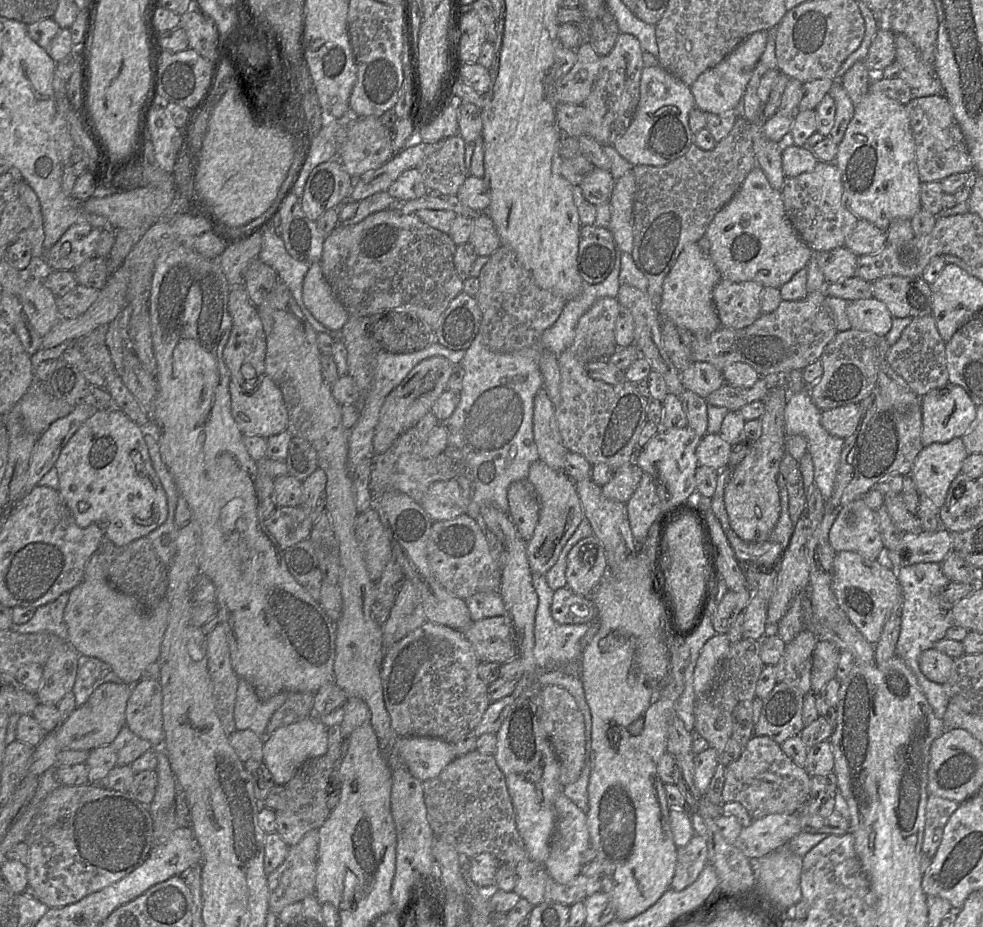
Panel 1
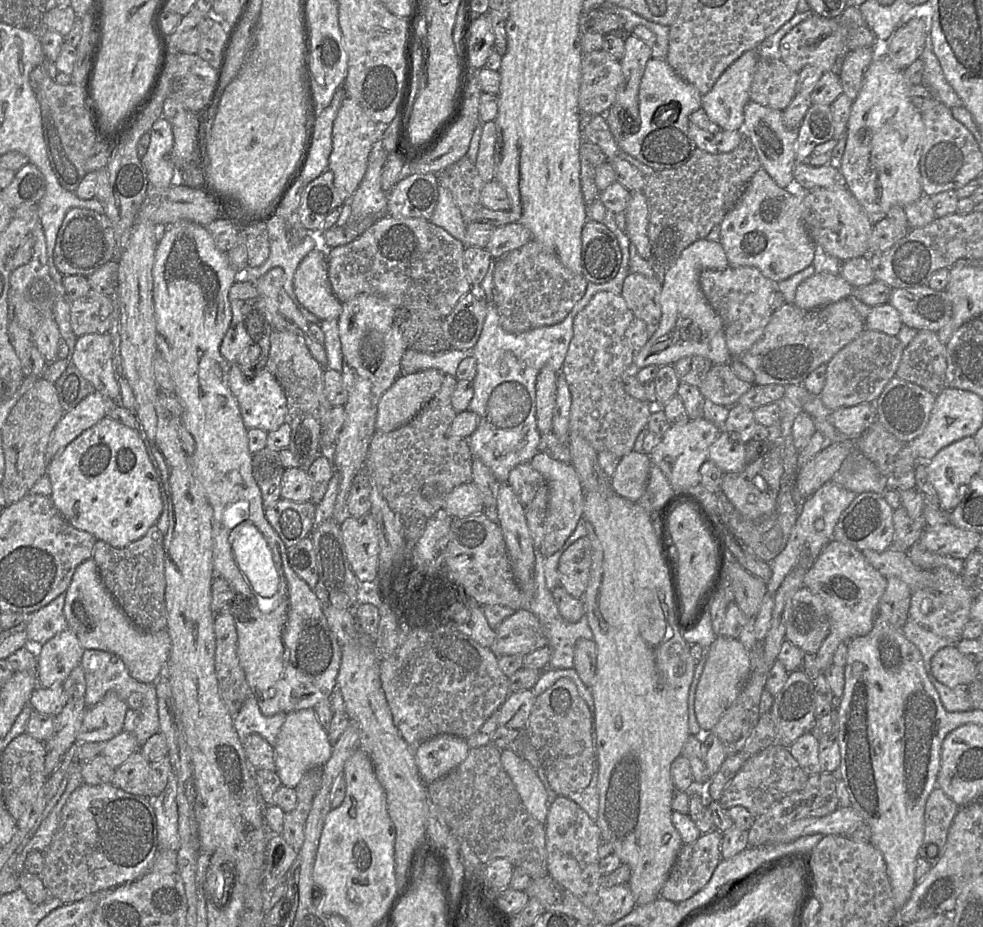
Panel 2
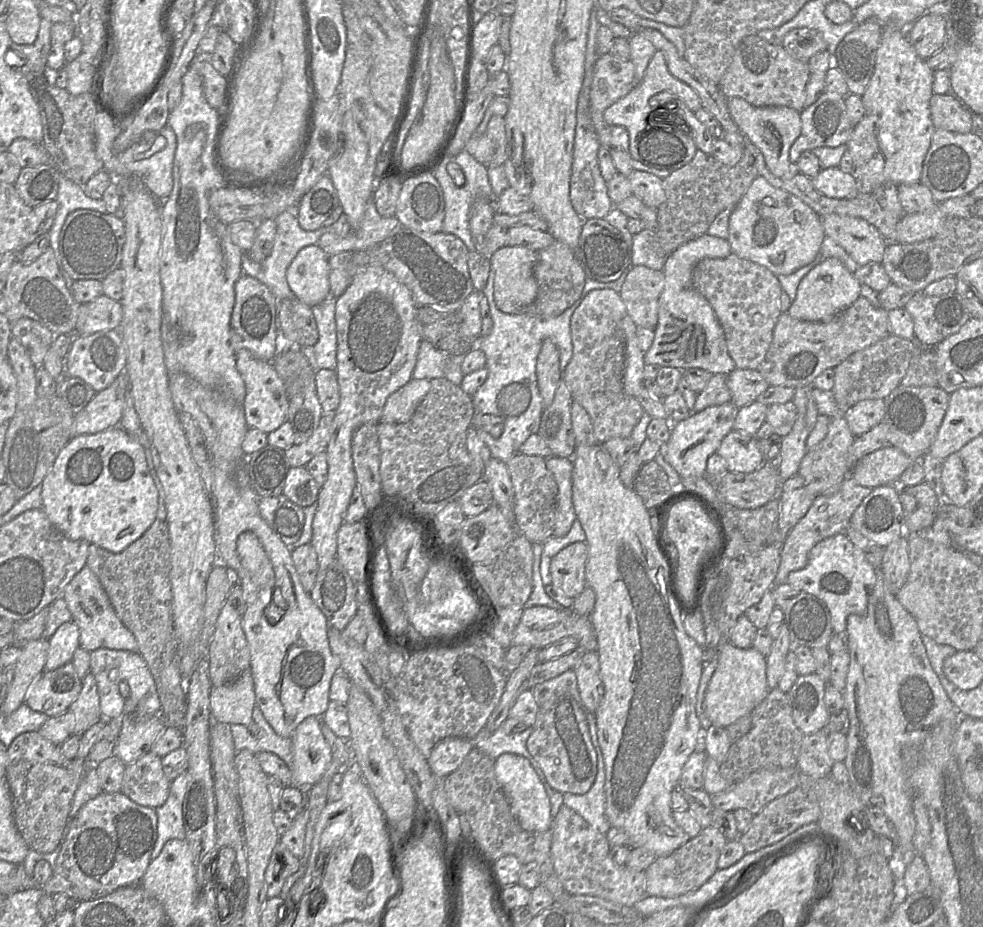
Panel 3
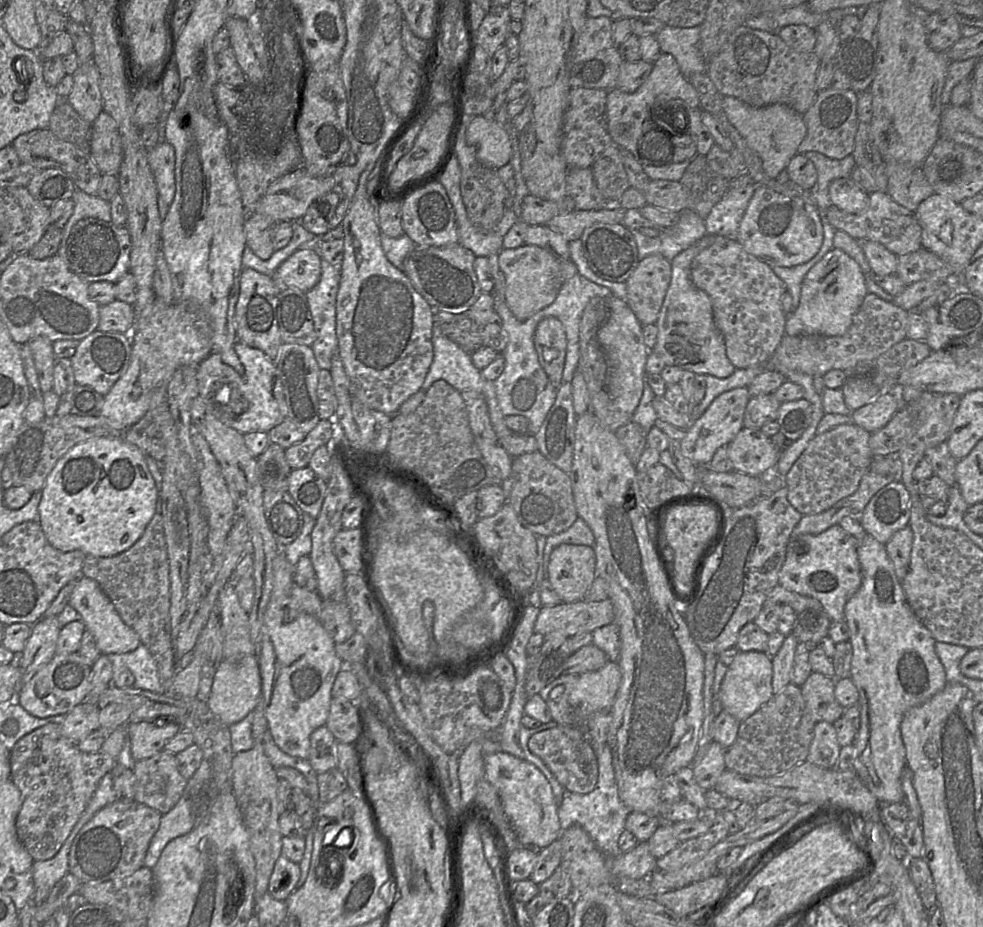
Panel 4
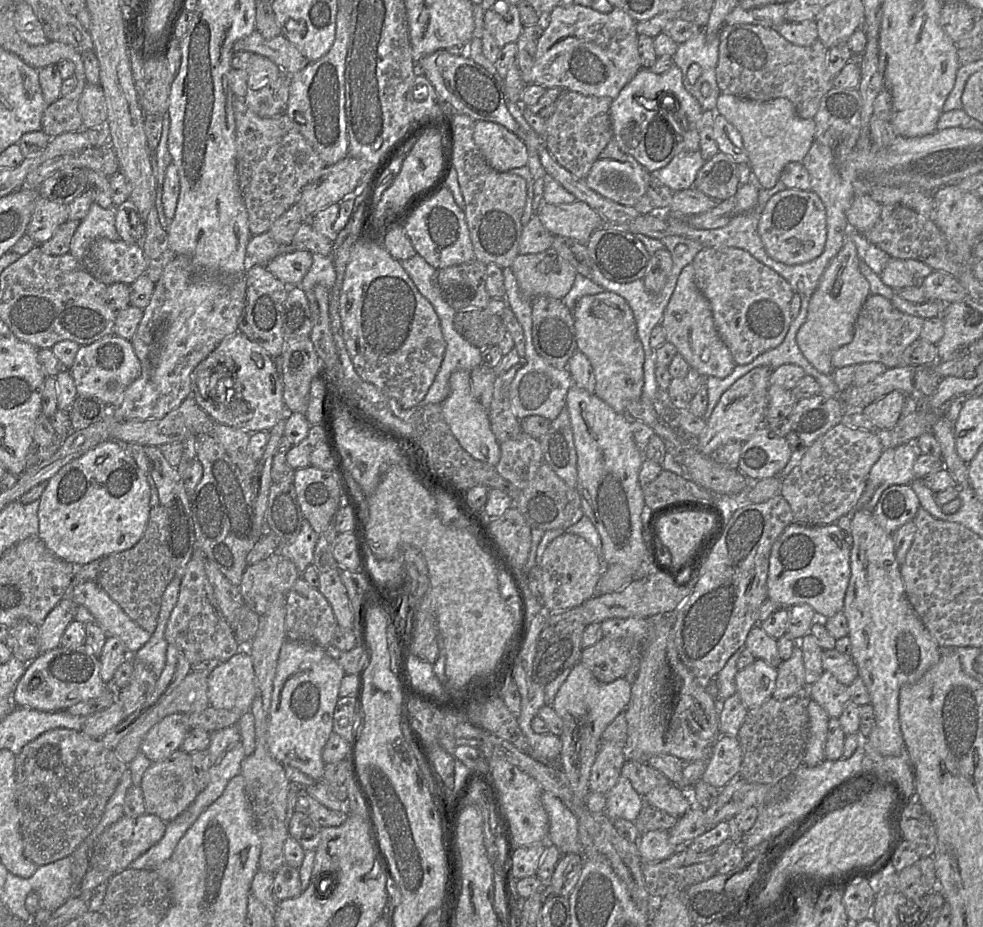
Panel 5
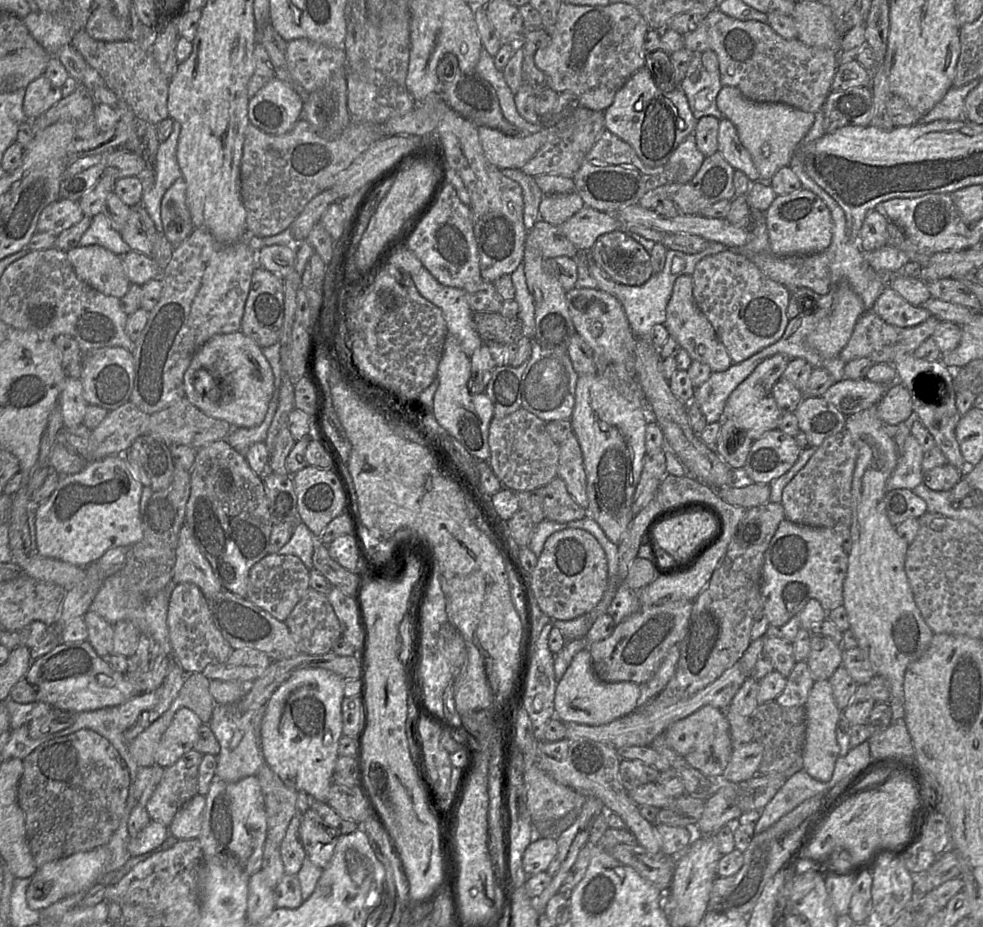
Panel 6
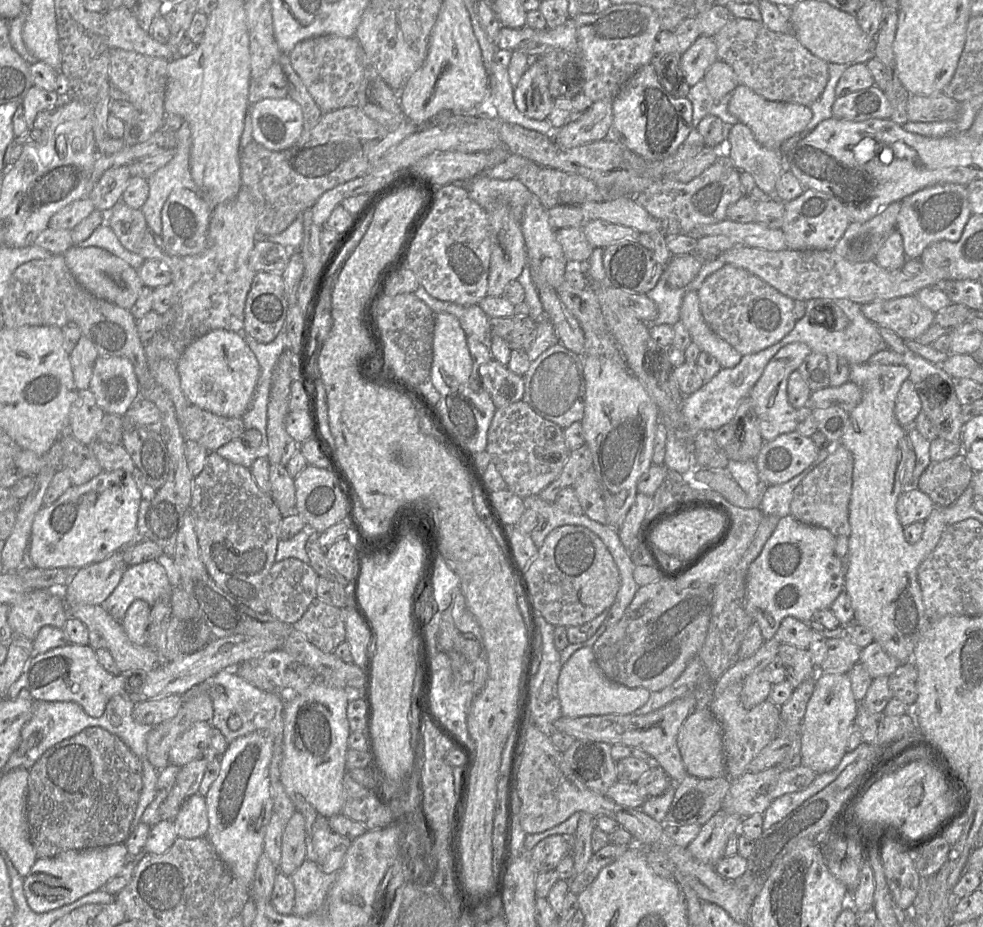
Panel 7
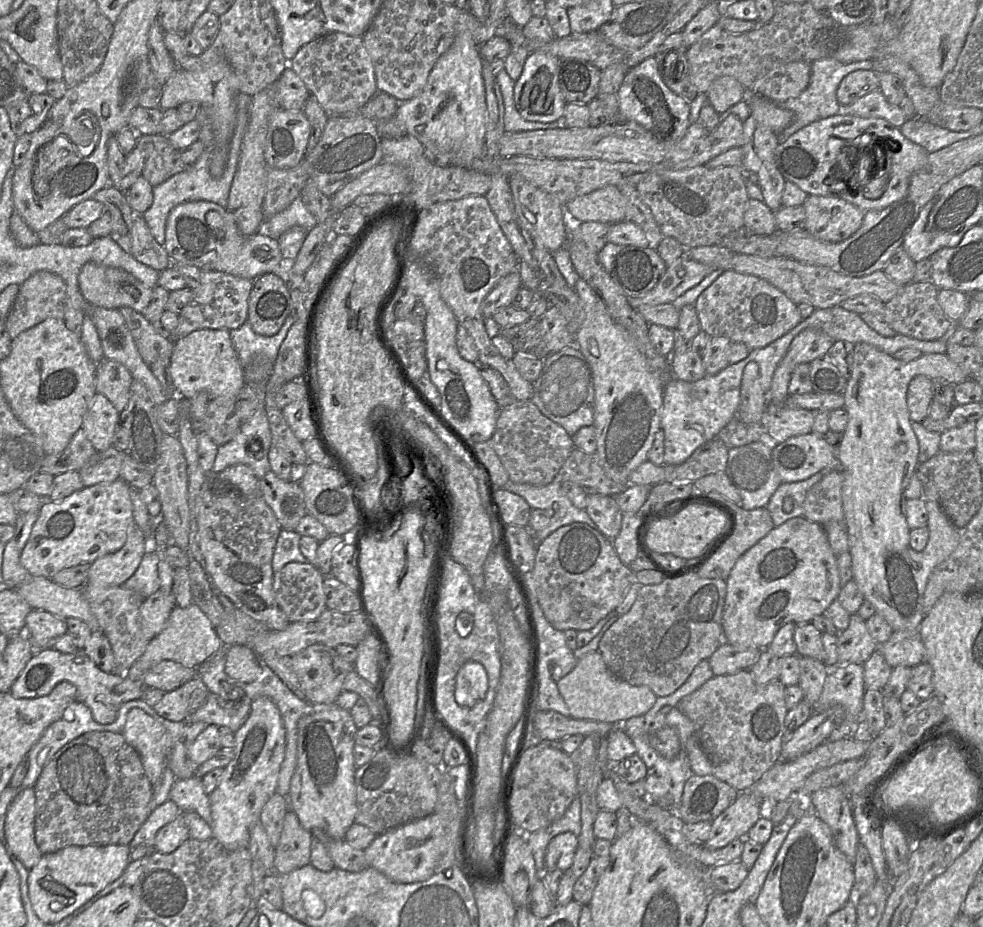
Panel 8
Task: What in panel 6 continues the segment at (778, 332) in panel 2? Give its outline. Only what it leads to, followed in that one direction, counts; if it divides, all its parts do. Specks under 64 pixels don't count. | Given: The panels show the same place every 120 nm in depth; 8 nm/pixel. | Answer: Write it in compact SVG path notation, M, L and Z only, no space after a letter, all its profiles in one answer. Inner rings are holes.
M873 309L864 311L857 320L847 345L842 349L838 357L845 364L854 359L869 358L875 364L887 363L894 365L895 360L899 360L901 356L913 353L922 342L930 338L939 322L940 320L932 315L929 319L916 326L898 327L885 322Z

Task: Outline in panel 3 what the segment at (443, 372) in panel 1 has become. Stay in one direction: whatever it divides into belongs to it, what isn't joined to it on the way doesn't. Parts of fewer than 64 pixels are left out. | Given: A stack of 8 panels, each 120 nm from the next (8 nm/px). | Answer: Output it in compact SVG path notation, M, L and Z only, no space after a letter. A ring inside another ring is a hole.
M411 378L405 385L387 398L382 410L381 422L401 424L409 421L431 387L429 379Z

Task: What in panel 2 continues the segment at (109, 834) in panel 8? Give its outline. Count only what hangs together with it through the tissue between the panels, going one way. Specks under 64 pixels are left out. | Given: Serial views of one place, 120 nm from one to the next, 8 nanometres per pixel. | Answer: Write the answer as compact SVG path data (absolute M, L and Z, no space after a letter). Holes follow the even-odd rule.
M28 733L15 737L1 753L1 782L5 805L15 819L19 830L36 832L46 818L44 786L48 780L45 771L47 750L44 742Z

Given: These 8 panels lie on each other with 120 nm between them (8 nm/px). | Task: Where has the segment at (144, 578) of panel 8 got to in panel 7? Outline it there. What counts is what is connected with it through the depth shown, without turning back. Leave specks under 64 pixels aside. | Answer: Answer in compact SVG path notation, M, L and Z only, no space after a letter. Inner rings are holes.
M149 560L128 566L117 587L100 605L121 621L135 600L143 600L152 607L158 599L171 599L172 592L163 566L157 560Z

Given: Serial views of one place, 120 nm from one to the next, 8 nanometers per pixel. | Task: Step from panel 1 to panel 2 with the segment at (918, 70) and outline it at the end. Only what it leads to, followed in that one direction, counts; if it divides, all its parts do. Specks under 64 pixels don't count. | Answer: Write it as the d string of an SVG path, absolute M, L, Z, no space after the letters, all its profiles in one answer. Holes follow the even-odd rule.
M927 45L919 57L924 62L923 83L934 94L939 102L949 108L962 107L963 102L946 80L939 60Z

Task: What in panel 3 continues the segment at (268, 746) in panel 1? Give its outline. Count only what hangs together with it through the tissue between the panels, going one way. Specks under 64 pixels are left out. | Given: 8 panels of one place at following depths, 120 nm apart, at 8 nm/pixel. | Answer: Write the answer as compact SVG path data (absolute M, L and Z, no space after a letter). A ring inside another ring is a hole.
M306 717L296 727L290 739L293 756L291 786L309 793L333 759L331 748L321 731L321 717Z

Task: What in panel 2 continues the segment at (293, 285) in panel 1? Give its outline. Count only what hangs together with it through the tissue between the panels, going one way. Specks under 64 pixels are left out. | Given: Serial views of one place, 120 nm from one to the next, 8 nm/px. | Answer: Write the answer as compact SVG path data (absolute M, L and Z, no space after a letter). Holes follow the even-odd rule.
M275 215L272 219L270 219L267 223L267 233L269 240L270 253L267 260L257 268L247 268L245 270L241 270L236 274L236 281L249 281L253 284L263 275L265 275L270 269L279 267L284 272L284 281L283 288L289 298L292 300L294 305L297 307L302 316L309 323L319 323L322 320L319 320L315 315L310 313L307 309L305 309L300 302L298 301L293 287L293 277L295 271L302 261L302 259L313 249L315 250L327 250L329 248L326 247L326 243L324 240L324 232L322 230L309 231L309 234L302 240L302 242L298 245L291 245L287 239L286 235L286 225L282 217Z

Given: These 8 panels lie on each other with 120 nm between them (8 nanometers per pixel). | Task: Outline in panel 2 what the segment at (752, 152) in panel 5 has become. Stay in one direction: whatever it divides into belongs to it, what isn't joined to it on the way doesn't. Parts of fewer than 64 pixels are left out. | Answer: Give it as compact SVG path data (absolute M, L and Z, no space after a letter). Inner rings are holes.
M749 101L744 108L743 131L751 139L762 168L781 188L786 188L793 180L793 169L796 163L795 142L798 129L787 128L782 120L783 110L773 109Z

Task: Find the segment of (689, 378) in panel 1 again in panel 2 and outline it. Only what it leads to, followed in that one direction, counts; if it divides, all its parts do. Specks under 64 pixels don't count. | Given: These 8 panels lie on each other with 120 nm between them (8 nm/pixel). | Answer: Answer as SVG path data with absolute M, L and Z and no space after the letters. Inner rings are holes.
M713 364L698 388L705 399L731 407L751 386L735 375L730 364Z

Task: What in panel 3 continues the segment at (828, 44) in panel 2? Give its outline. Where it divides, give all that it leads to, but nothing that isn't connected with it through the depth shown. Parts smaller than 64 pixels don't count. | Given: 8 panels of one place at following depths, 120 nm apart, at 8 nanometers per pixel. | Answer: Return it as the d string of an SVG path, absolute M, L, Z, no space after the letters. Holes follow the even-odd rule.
M804 27L787 32L781 45L791 57L805 62L808 62L813 55L827 50L822 34Z

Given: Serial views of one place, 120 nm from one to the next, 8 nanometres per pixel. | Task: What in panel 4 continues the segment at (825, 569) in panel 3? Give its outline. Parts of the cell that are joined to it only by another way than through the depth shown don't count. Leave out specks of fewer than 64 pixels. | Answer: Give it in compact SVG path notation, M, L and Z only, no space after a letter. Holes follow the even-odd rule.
M839 524L819 534L803 534L789 539L778 584L790 591L817 599L831 621L845 621L845 604L859 590L861 582L857 540Z

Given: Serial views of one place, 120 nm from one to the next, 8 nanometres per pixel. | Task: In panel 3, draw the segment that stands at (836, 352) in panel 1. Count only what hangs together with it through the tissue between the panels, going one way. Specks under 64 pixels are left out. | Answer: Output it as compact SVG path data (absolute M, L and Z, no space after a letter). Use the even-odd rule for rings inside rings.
M888 335L887 337L885 337L884 339L876 342L873 345L870 345L862 350L859 350L853 354L851 354L850 356L848 356L844 361L842 361L839 365L835 366L833 368L834 371L834 385L833 388L831 389L834 399L839 407L839 409L841 410L842 408L848 408L850 406L855 405L856 403L858 403L859 401L862 400L866 400L866 399L884 399L886 398L897 386L899 386L902 378L904 377L909 363L911 361L911 359L920 352L920 348L931 348L931 347L923 347L919 344L917 344L915 341L913 340L908 340L908 339L904 339L895 335Z

